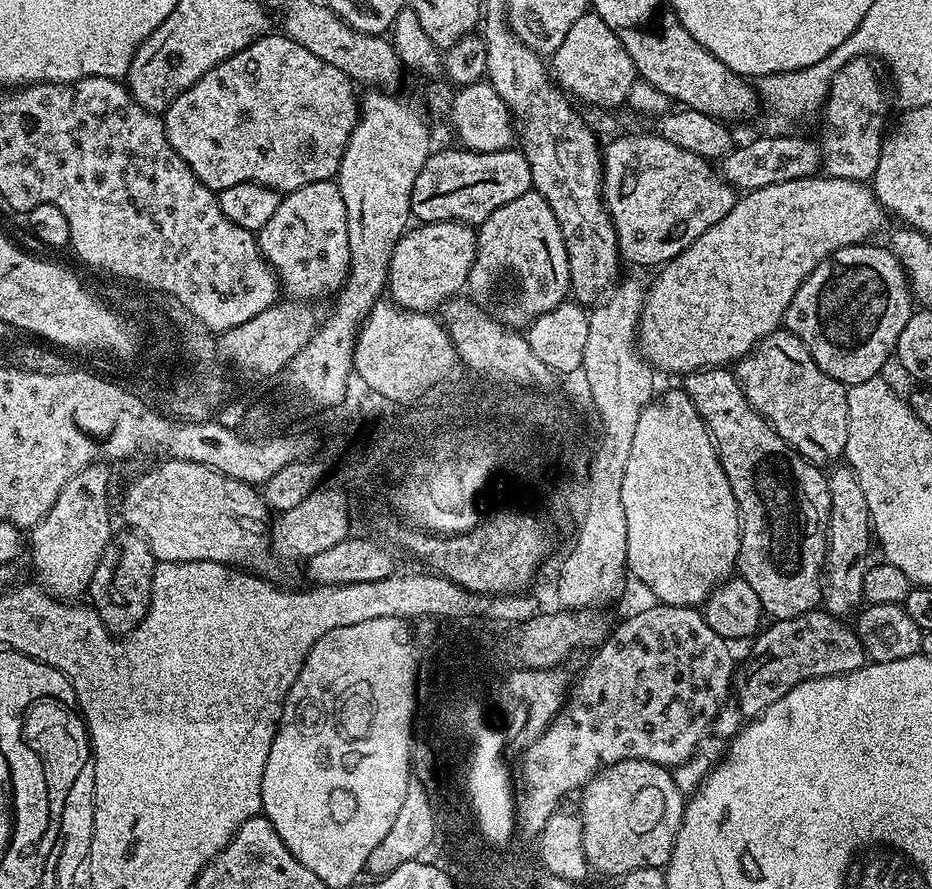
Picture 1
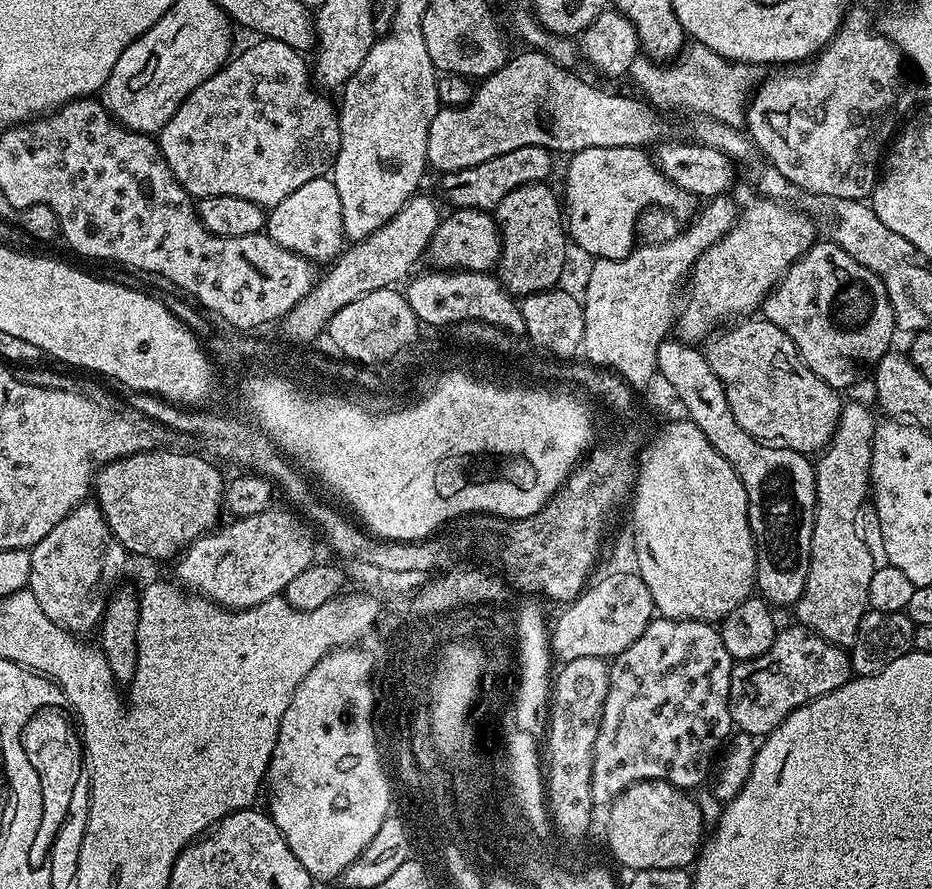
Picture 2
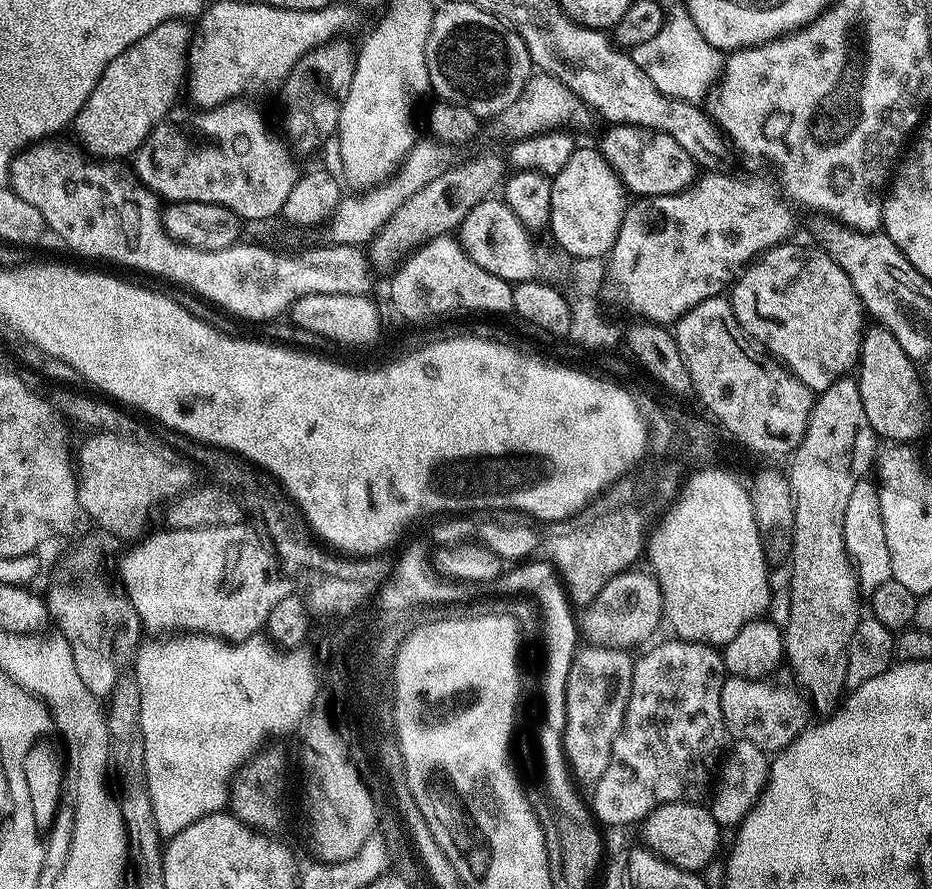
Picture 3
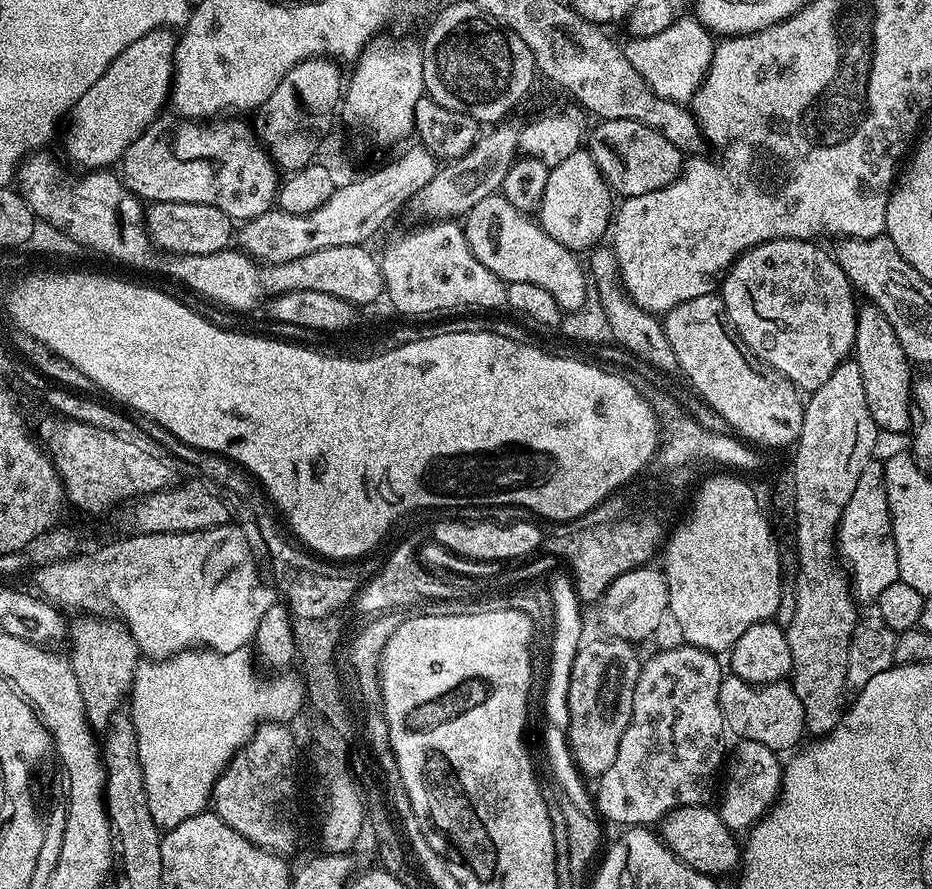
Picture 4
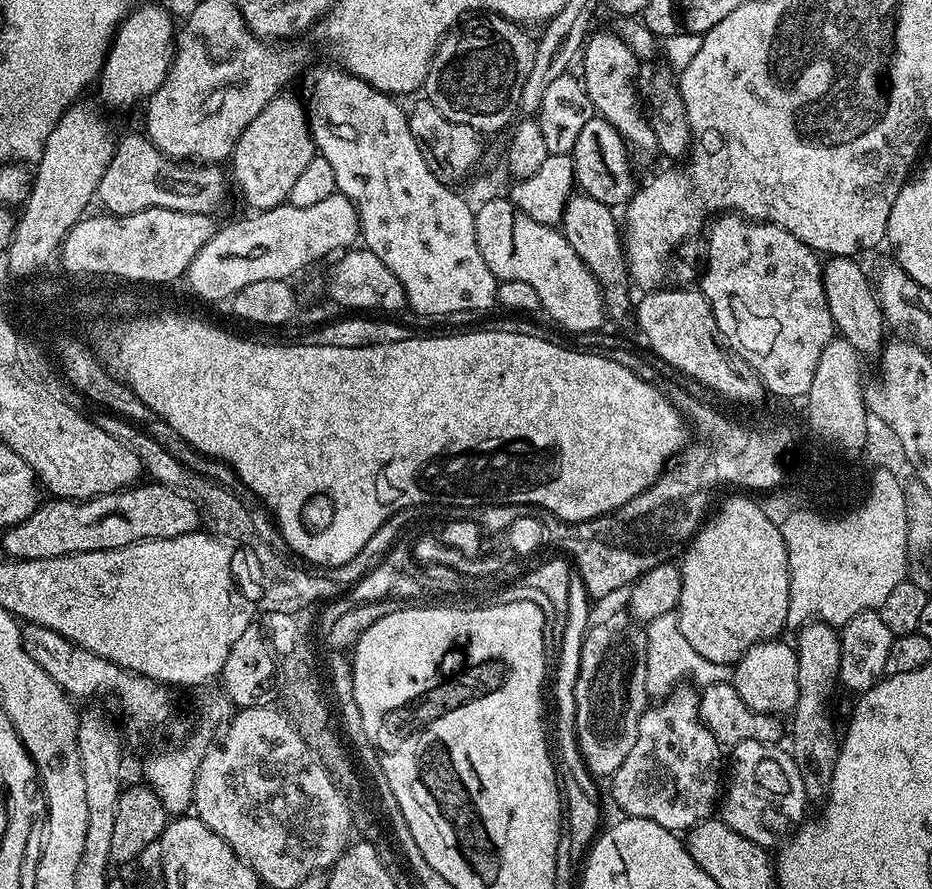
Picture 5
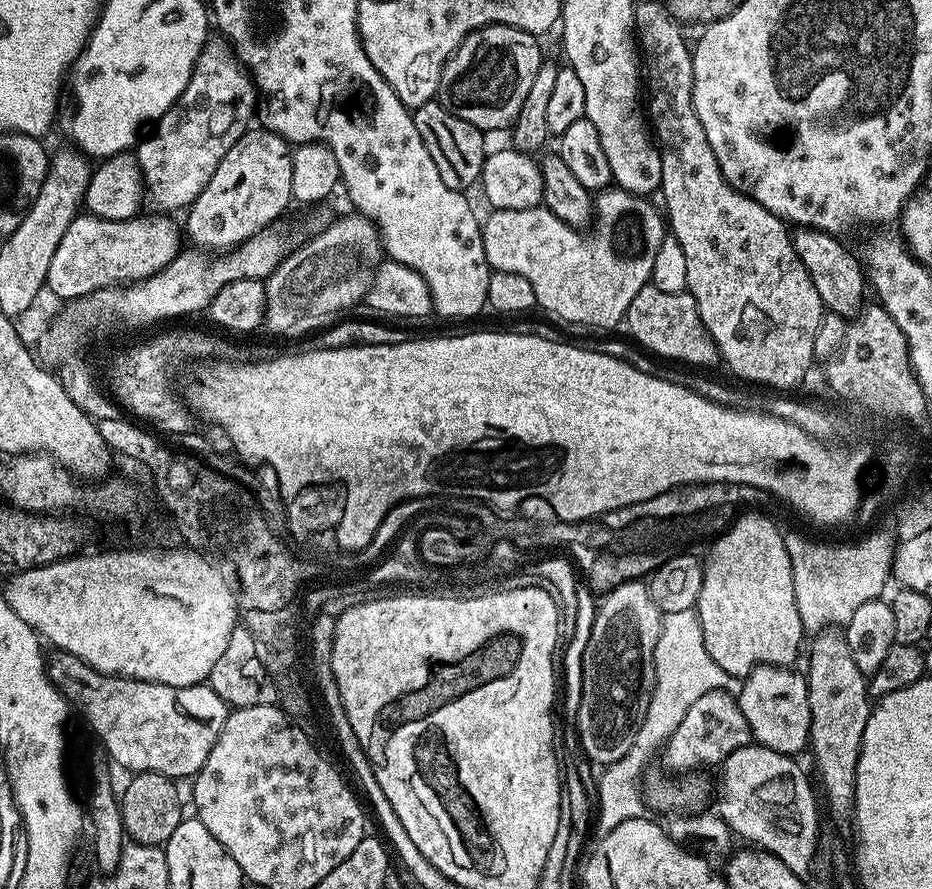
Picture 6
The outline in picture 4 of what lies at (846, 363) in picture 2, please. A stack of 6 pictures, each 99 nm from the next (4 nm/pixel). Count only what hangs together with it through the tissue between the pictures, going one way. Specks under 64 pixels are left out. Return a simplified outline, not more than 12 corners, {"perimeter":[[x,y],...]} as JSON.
{"perimeter":[[811,240],[741,253],[718,295],[810,394],[853,355],[852,283]]}

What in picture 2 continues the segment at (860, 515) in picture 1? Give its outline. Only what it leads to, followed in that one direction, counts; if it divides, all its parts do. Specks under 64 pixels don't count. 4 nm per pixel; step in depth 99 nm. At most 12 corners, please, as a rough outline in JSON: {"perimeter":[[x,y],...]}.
{"perimeter":[[845,403],[815,457],[794,616],[851,649],[878,567],[860,537],[877,419]]}

